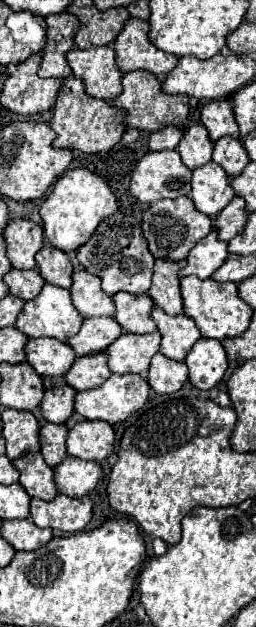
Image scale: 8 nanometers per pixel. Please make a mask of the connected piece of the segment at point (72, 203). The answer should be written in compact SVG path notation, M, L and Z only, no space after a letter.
M70 169L66 171L46 197L46 201L40 207L40 217L44 221L44 235L46 239L60 251L76 251L92 231L96 231L98 223L116 213L118 203L112 193L112 189L94 173L88 169Z

